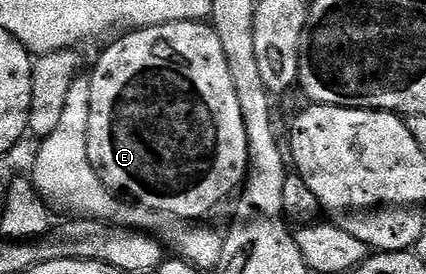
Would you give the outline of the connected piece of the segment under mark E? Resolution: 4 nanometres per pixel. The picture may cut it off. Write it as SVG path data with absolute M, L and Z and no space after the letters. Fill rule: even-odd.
M201 20L146 26L142 30L133 30L120 37L124 38L118 39L113 46L108 46L101 52L100 59L97 60L96 67L93 68L88 78L90 84L90 124L88 125L90 164L102 180L104 187L117 196L123 196L151 210L172 214L176 218L203 219L203 214L210 213L232 189L235 191L243 183L248 172L248 137L246 124L242 120L242 104L238 104L238 92L234 90L230 64L226 60L226 52L222 52L218 32L207 21Z

